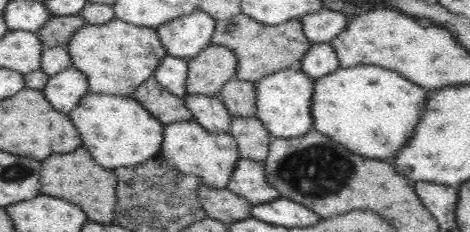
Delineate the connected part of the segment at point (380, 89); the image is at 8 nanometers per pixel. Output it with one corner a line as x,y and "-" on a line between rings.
373,65
352,67
340,66
336,71
316,78
313,81
314,93
312,96
311,112
313,128
344,145
346,149
370,157
370,159
388,159
398,153
398,149
412,137
414,127
420,119
426,103
426,93
422,87
414,85
412,81
395,71

